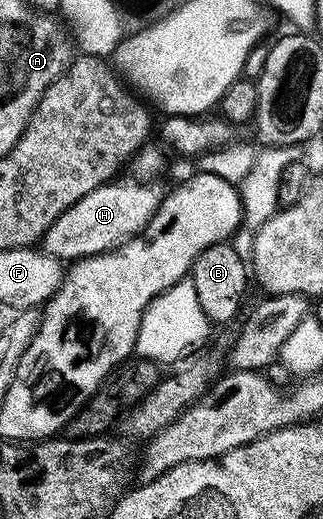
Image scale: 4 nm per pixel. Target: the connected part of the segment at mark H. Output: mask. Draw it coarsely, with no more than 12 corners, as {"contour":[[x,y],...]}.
{"contour":[[113,179],[46,231],[61,263],[106,253],[144,232],[166,189]]}

